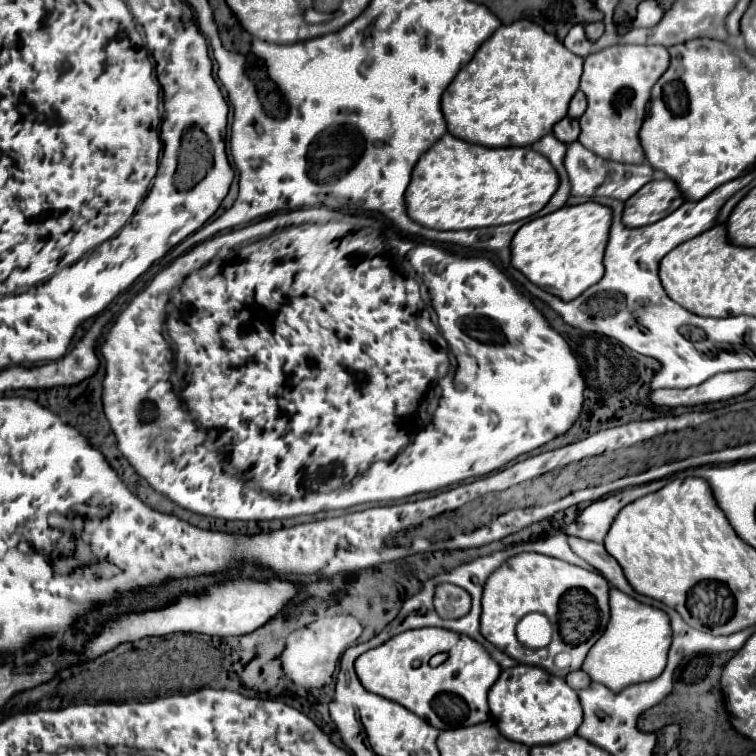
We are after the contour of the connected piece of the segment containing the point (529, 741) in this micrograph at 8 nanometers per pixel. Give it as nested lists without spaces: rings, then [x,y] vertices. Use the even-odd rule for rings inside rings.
[[[515,666],[501,672],[497,682],[489,690],[491,718],[505,738],[521,742],[525,746],[555,744],[577,732],[583,722],[583,708],[577,692],[569,684],[537,666]]]

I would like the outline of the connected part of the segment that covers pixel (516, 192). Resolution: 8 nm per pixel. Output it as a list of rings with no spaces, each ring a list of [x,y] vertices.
[[[445,134],[415,164],[405,204],[409,218],[425,228],[487,228],[537,214],[549,202],[557,186],[559,178],[553,166],[533,148],[487,148]]]

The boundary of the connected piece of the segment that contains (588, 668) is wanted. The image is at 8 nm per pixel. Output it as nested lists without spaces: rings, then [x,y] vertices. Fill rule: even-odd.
[[[611,588],[609,604],[611,620],[607,630],[589,650],[581,668],[591,676],[593,682],[605,684],[613,692],[621,692],[631,684],[649,682],[663,672],[671,646],[671,624],[663,610],[645,606],[617,588]]]

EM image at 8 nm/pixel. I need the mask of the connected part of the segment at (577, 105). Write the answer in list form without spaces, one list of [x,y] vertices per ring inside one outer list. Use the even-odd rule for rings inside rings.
[[[579,90],[579,92],[575,92],[575,98],[571,100],[571,104],[569,104],[569,118],[581,118],[583,116],[583,112],[585,112],[585,108],[587,108],[587,98],[585,98],[585,94]]]

